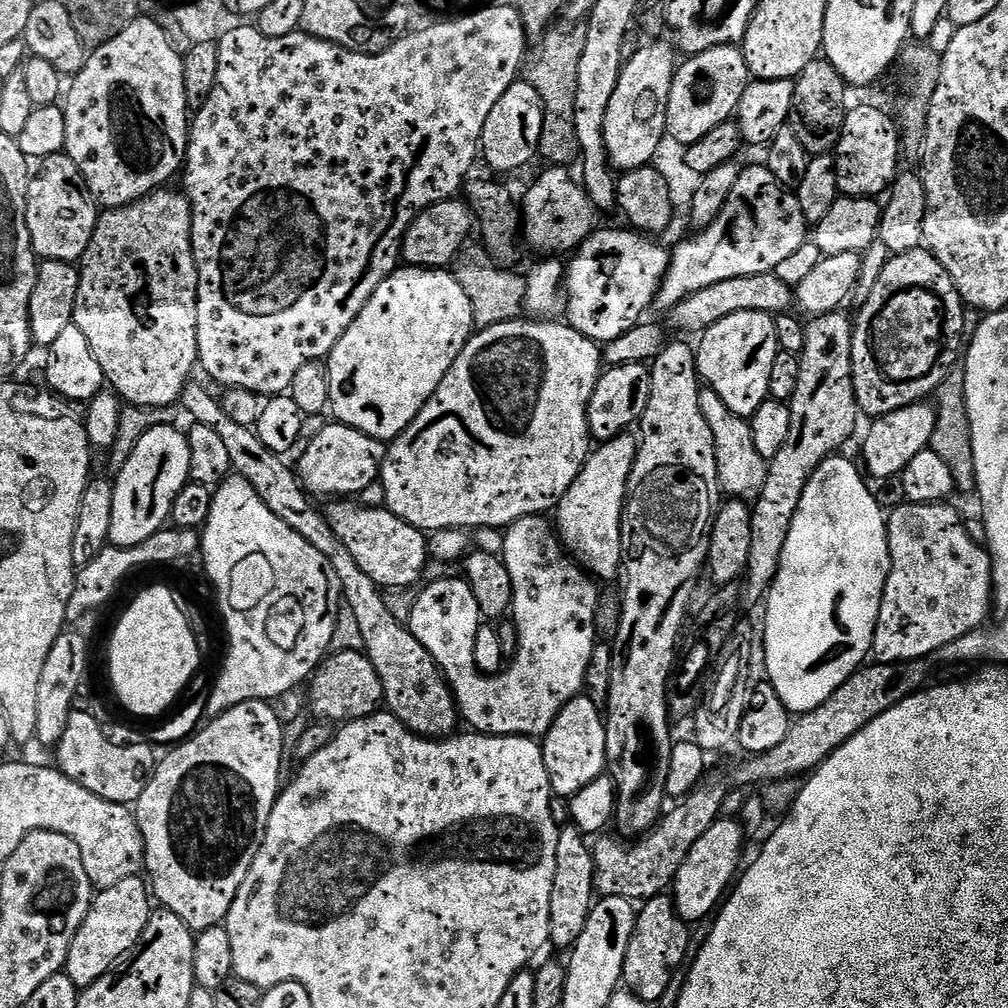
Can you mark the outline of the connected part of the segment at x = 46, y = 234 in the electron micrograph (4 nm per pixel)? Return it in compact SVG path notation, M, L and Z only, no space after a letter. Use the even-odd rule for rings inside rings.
M67 154L46 157L39 166L41 166L40 173L37 176L35 173L29 179L26 194L26 226L30 230L32 250L41 261L57 260L76 264L83 260L92 241L98 219L98 205L92 197L92 191L86 186L86 178L82 178L78 166Z

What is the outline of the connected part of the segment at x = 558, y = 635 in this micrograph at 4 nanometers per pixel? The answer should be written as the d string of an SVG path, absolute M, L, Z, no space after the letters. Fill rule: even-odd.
M543 515L523 516L521 520L509 524L504 532L504 565L506 570L510 570L510 582L514 582L511 615L516 625L518 654L499 674L480 672L474 662L474 638L482 624L478 619L474 594L467 580L439 580L421 587L420 597L413 602L408 620L406 616L407 627L412 629L418 642L426 646L436 665L443 671L448 687L452 689L452 697L456 699L456 707L463 723L465 720L472 727L469 729L480 734L542 738L550 730L562 706L566 706L566 702L570 702L584 690L590 654L598 643L595 588L597 585L593 577L566 551L557 529L544 520L547 519Z

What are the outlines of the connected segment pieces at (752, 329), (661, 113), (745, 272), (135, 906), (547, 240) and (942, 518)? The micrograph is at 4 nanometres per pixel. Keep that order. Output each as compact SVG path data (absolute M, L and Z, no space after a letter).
M767 312L730 314L730 318L714 322L714 326L703 332L699 340L695 349L701 381L712 388L714 394L734 410L734 414L751 418L758 406L769 399L770 370L774 358L781 352L775 319Z
M652 42L649 48L640 48L636 53L629 55L627 57L624 69L621 71L620 77L618 78L617 88L614 90L613 97L610 99L609 109L606 110L605 116L605 126L604 126L604 136L605 136L605 144L606 150L608 151L608 161L611 164L613 169L616 169L621 173L633 172L634 170L638 170L639 168L647 168L649 165L653 163L652 160L656 156L656 151L660 148L660 143L663 140L666 140L666 133L668 131L668 103L670 102L670 90L672 89L672 79L676 76L676 69L678 67L678 59L676 60L676 56L678 57L678 52L675 47L671 43L668 44L656 44L660 42Z
M766 166L747 168L741 171L740 177L734 184L724 209L718 214L713 224L703 229L693 240L680 244L670 252L668 269L664 280L656 292L655 307L661 308L664 314L671 312L674 306L716 282L726 282L728 278L746 278L754 274L775 272L778 262L783 262L789 254L794 254L798 246L809 239L810 225L802 214L802 206L798 202L795 191L783 188L774 178L774 174Z
M140 876L125 878L115 886L99 889L93 895L90 910L82 926L78 926L78 934L74 934L74 942L70 942L68 951L66 971L77 988L89 988L131 953L154 911L151 903L149 885Z
M545 167L545 172L528 188L528 197L522 200L522 236L540 254L575 253L588 236L597 231L598 211L579 179L572 180L567 167Z
M941 502L939 504L909 504L904 503L902 505L897 506L897 508L891 509L887 513L886 523L888 525L888 549L890 550L890 562L892 565L890 566L890 574L886 578L886 586L884 587L884 593L882 594L882 606L880 607L880 613L878 614L878 622L876 623L876 633L874 634L874 638L872 639L872 651L871 655L875 657L879 663L882 664L899 664L905 660L917 660L920 656L929 656L931 652L934 650L938 650L942 646L946 646L946 642L954 642L954 638L962 638L968 632L975 632L977 629L981 627L980 624L984 619L988 616L988 611L991 613L993 611L994 605L992 603L992 560L988 557L987 551L981 545L976 544L974 542L974 538L970 538L970 534L968 533L968 526L965 520L965 517L960 517L958 513L955 512L954 509L951 508L951 503Z

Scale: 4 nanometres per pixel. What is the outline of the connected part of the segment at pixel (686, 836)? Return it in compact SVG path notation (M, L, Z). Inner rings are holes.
M707 786L697 788L691 796L683 797L677 803L680 805L673 812L671 810L665 811L660 817L659 824L651 832L644 833L632 843L629 843L627 839L617 838L615 835L612 835L613 837L608 836L609 834L601 835L597 839L601 840L591 849L594 870L596 871L595 891L601 897L626 898L633 902L643 902L667 893L676 879L682 862L686 862L690 850L694 850L694 842L698 842L698 838L702 838L702 834L706 834L706 830L710 830L710 826L714 826L714 822L721 819L725 795L725 789L707 788Z

